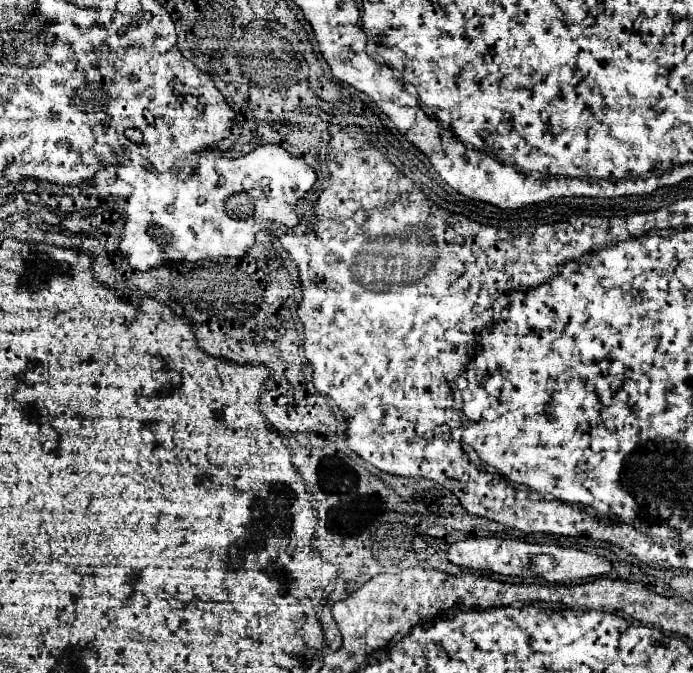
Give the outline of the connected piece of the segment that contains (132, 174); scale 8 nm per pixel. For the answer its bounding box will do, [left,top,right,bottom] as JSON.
[86,145,316,271]

